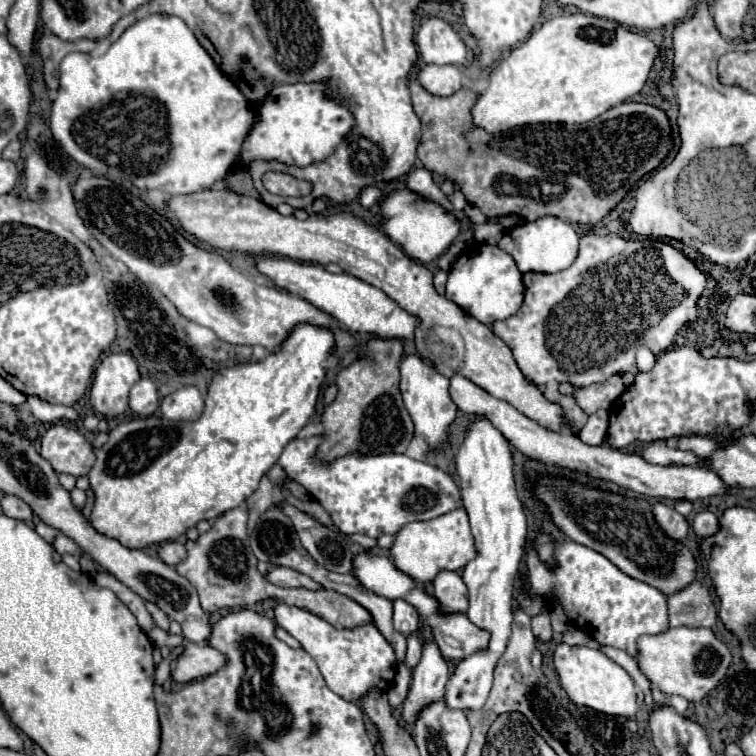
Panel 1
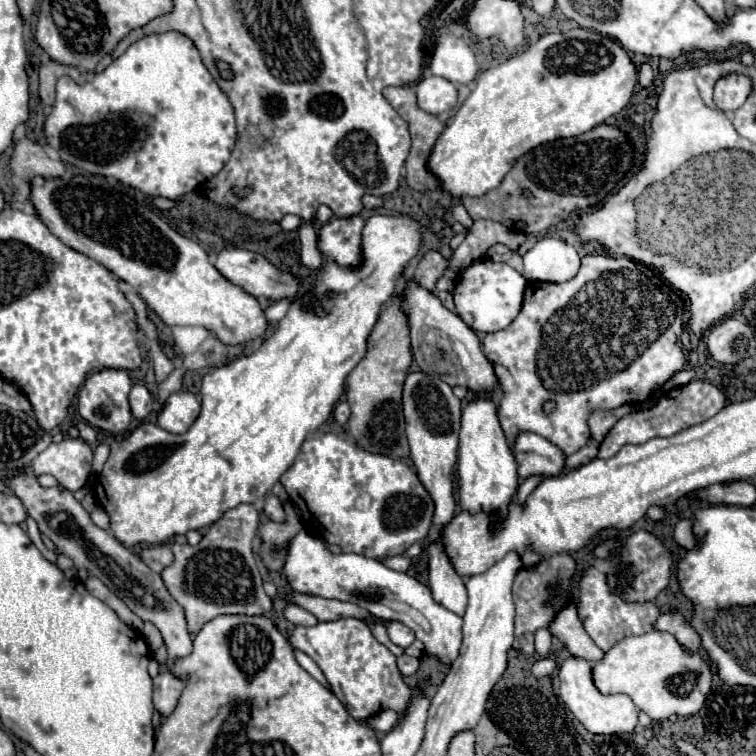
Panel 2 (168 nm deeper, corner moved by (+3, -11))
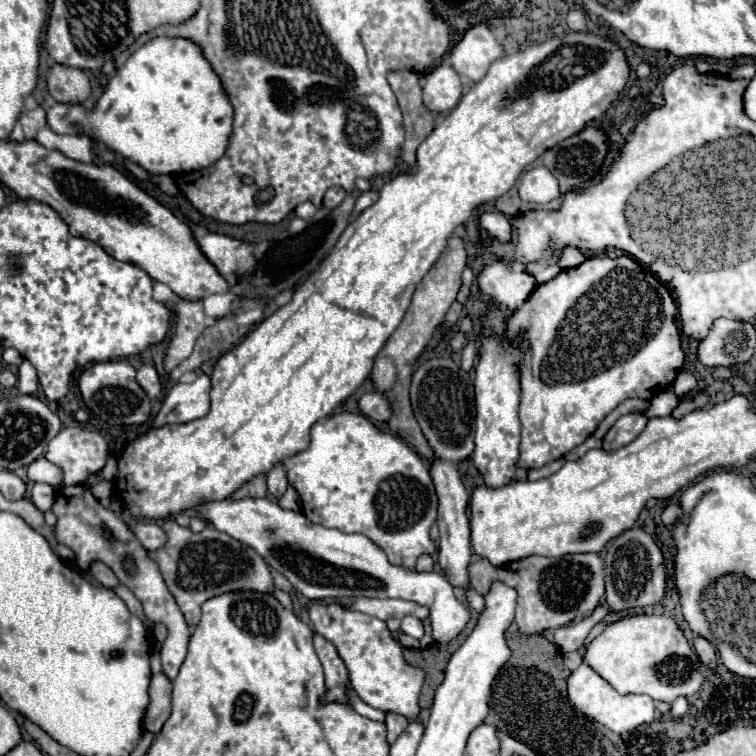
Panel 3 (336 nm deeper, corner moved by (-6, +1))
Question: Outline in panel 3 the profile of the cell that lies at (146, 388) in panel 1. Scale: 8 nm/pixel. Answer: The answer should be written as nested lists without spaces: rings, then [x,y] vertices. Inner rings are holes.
[[[142,364],[138,370],[136,370],[136,382],[148,392],[150,398],[156,398],[162,390],[160,386],[160,378],[156,374],[156,368],[152,364]]]

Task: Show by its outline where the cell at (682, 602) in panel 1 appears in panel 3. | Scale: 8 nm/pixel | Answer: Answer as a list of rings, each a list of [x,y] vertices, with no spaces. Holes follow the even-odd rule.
[[[696,638],[696,642],[694,642],[694,650],[696,650],[696,654],[698,654],[698,658],[700,658],[700,662],[704,664],[704,666],[708,666],[708,668],[716,668],[716,648],[708,642],[708,640],[704,640],[704,638]]]

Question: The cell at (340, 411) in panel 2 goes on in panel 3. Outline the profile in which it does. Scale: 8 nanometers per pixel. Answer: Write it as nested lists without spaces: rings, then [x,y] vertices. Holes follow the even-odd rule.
[[[374,392],[374,394],[364,394],[358,402],[360,410],[372,418],[372,420],[378,420],[378,422],[388,422],[390,416],[392,416],[392,406],[388,402],[388,398],[380,392]]]

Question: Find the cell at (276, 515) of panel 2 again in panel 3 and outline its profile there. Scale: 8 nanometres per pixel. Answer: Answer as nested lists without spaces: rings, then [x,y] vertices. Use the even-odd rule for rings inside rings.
[[[276,464],[268,474],[266,474],[266,480],[268,480],[268,492],[270,496],[274,498],[280,498],[284,494],[284,490],[288,488],[288,480],[286,480],[286,470],[282,464]]]

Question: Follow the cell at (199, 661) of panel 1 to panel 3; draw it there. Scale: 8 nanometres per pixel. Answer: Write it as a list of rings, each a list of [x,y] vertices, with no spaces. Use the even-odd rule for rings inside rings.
[[[160,672],[152,676],[148,694],[150,694],[150,704],[146,708],[142,726],[144,726],[144,732],[158,734],[172,710],[172,682]]]

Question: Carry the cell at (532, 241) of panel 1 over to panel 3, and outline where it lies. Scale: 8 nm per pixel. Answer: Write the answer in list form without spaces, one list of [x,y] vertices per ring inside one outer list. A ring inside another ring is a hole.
[[[564,248],[564,252],[560,254],[558,264],[560,264],[562,268],[576,268],[576,266],[580,266],[584,260],[586,260],[586,258],[584,258],[584,254],[582,254],[580,250],[576,250],[576,248]]]

